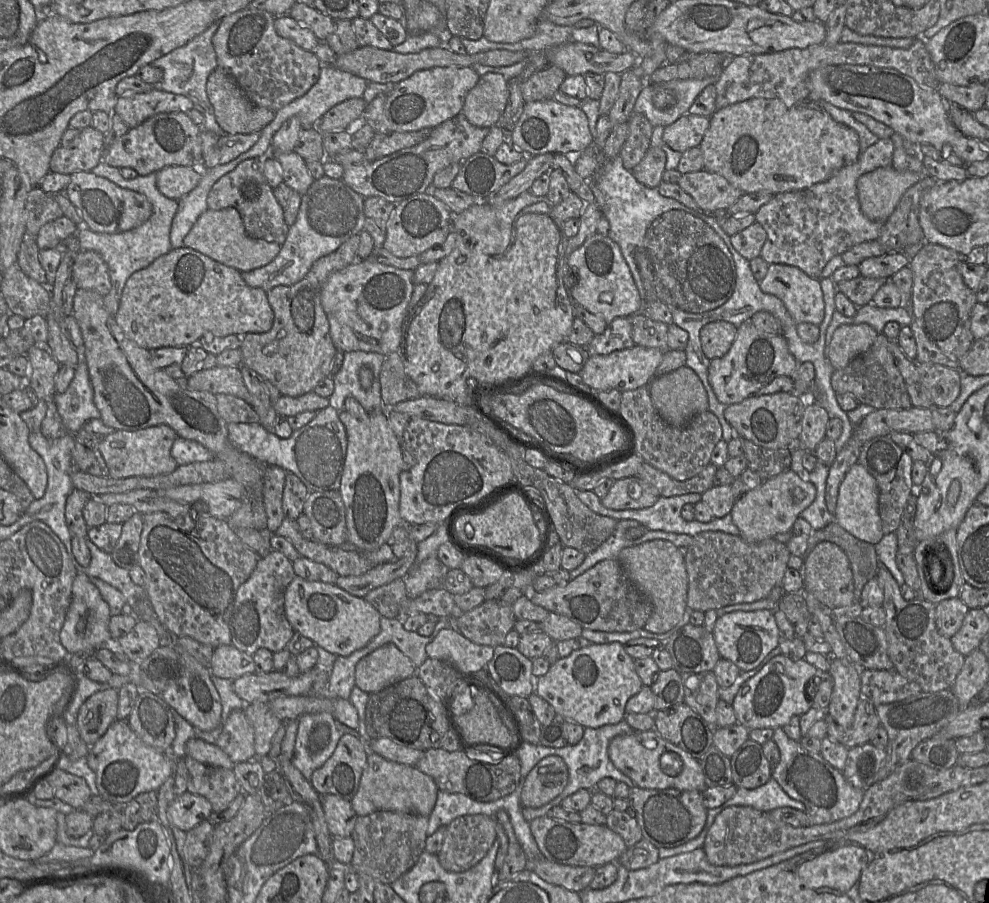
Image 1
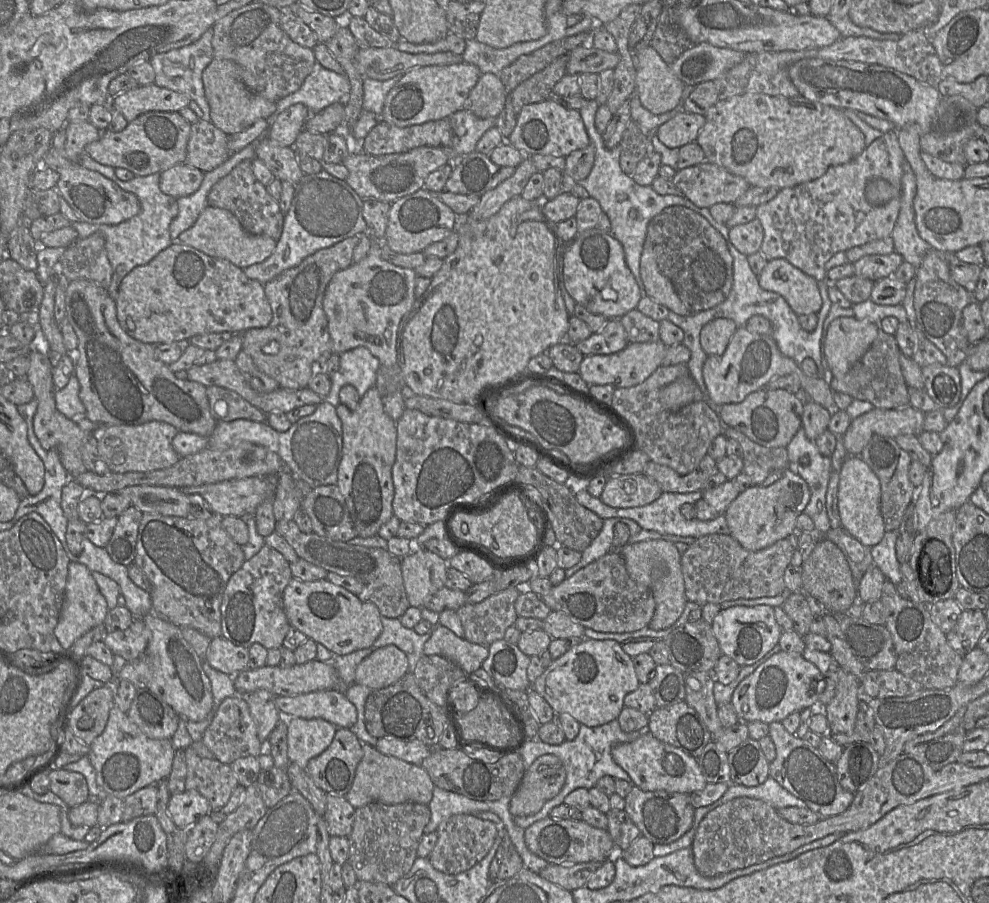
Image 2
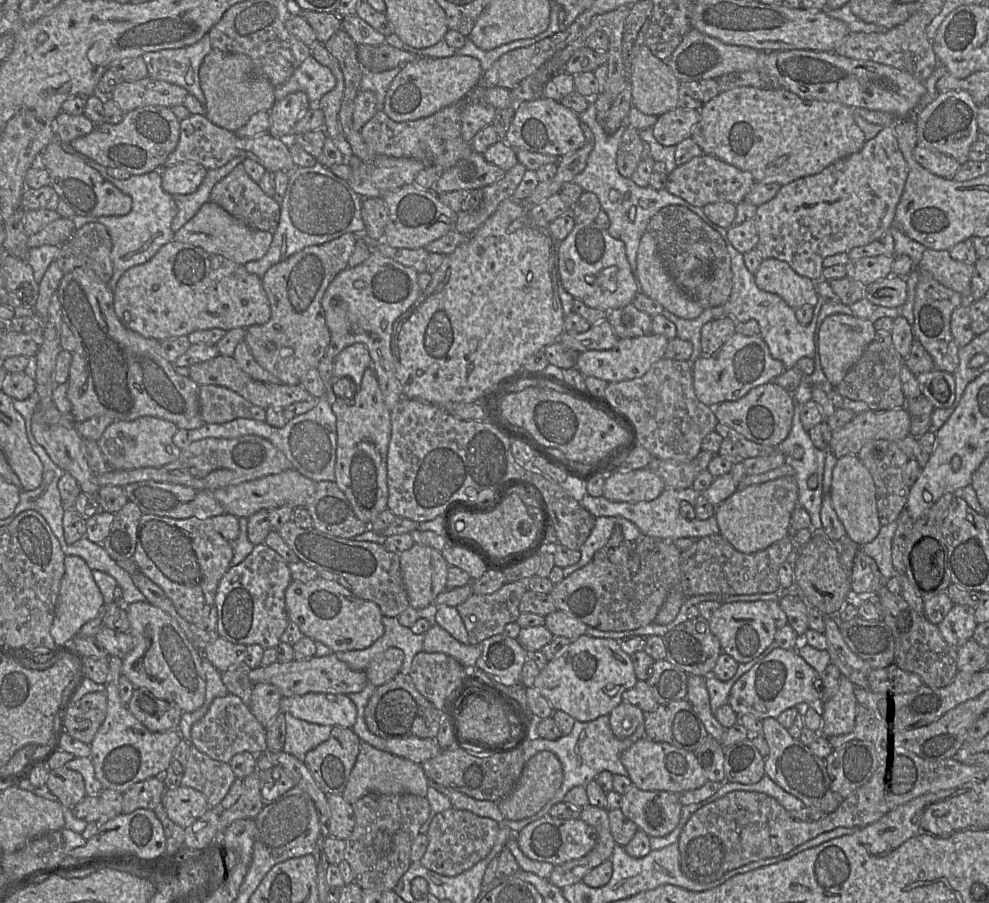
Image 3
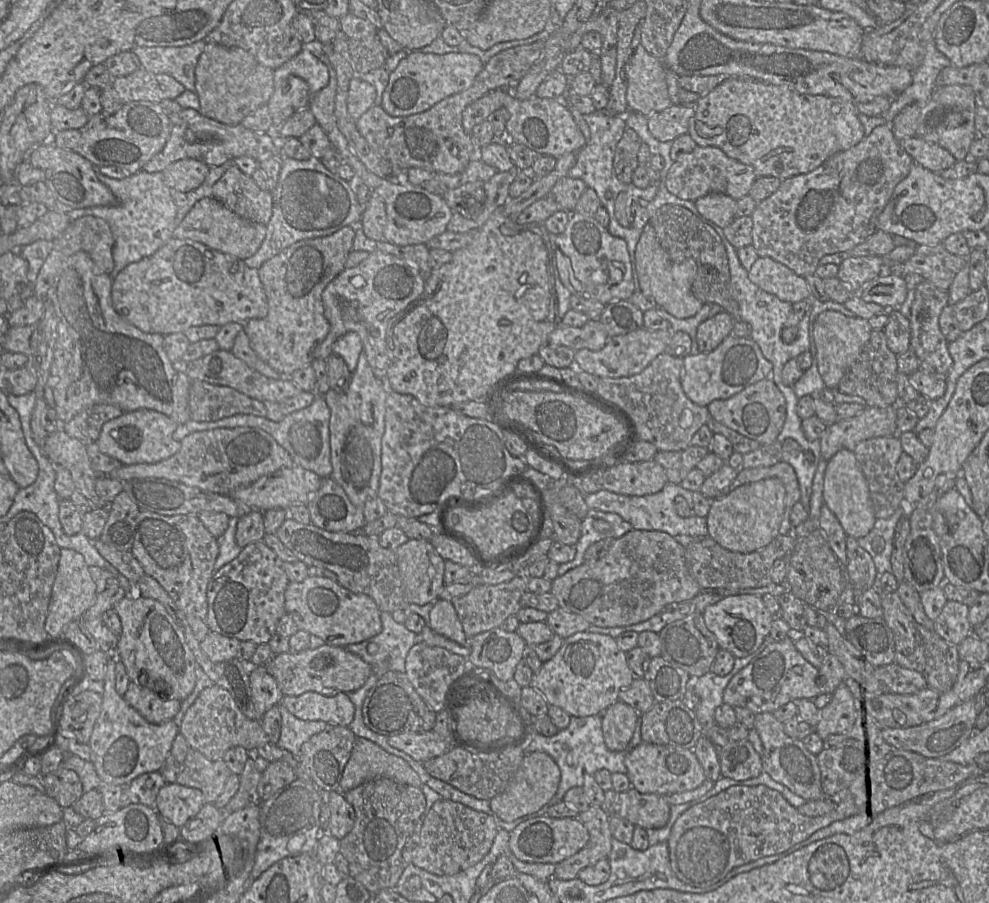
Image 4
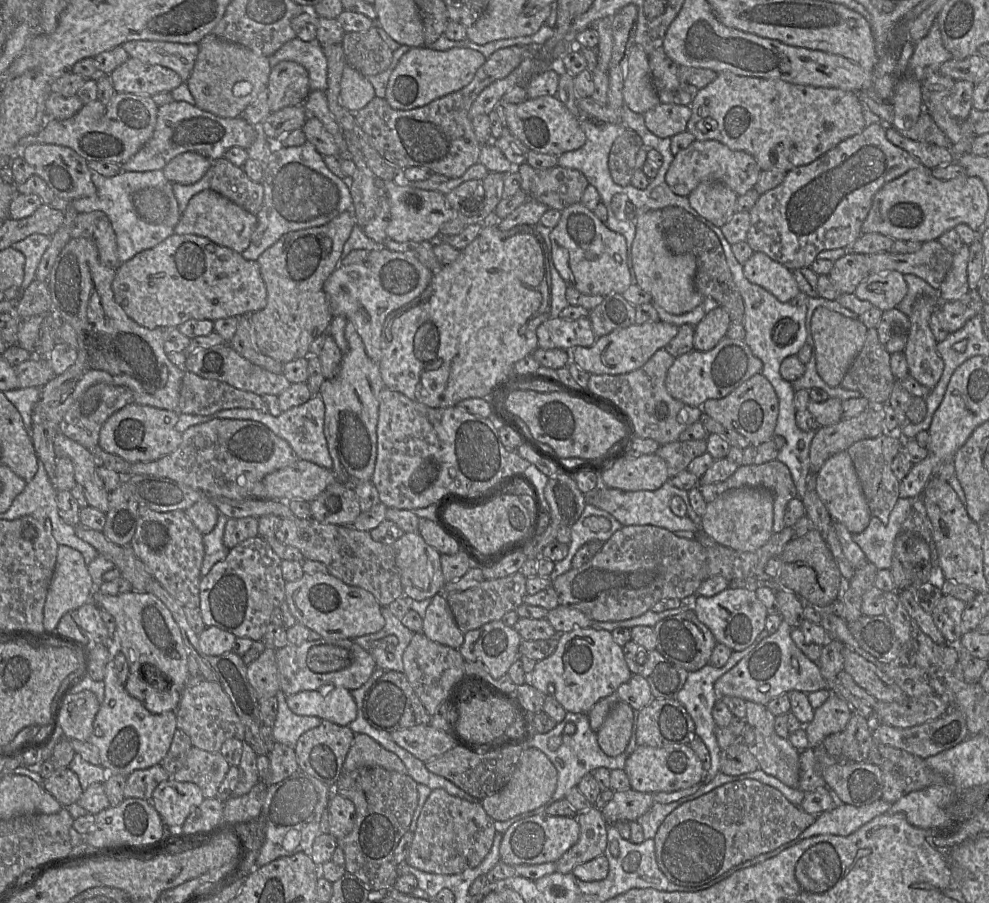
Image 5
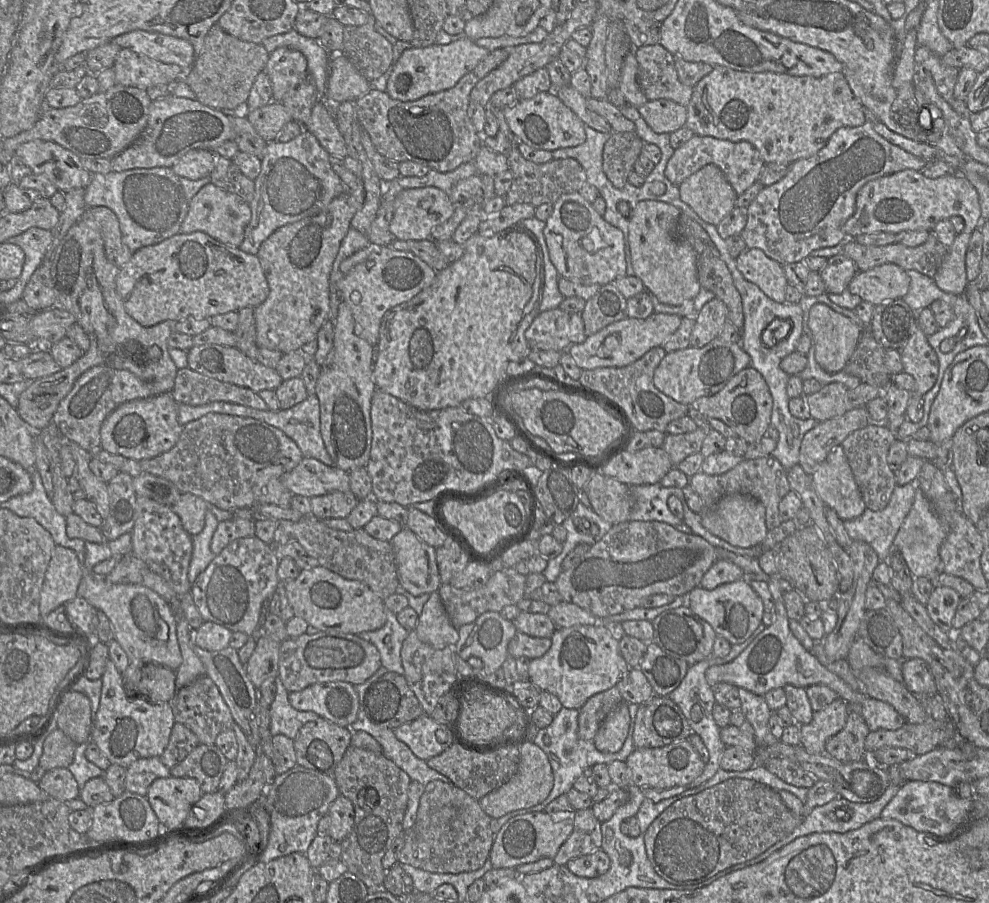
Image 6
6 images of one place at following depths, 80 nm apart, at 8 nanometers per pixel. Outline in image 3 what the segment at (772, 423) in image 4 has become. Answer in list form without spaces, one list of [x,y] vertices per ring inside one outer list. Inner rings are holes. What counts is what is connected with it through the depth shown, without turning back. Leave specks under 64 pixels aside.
[[[773,381],[752,388],[739,400],[708,407],[712,409],[718,423],[731,427],[750,441],[772,447],[778,447],[787,438],[795,409],[792,394]]]

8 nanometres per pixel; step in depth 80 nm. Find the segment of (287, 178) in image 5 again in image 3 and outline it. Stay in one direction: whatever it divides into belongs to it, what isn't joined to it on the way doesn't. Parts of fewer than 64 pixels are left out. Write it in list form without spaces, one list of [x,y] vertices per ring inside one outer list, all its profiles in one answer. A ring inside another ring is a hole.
[[[319,162],[312,167],[296,166],[288,174],[287,189],[280,203],[280,221],[269,250],[259,260],[244,265],[247,272],[261,279],[270,267],[306,247],[329,242],[346,233],[358,236],[365,231],[361,213],[363,199],[348,181],[340,179]]]

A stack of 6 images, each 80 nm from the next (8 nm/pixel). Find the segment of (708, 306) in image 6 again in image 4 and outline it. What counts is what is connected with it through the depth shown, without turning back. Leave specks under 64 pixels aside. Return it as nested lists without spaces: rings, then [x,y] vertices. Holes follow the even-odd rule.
[[[721,311],[702,322],[696,334],[698,351],[709,353],[716,349],[731,335],[734,322],[734,318],[726,311]]]

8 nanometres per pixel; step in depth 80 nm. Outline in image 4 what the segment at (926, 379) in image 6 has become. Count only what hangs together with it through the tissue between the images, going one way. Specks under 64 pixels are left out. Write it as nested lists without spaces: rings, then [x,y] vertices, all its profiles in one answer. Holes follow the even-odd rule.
[[[924,280],[917,286],[909,319],[910,348],[915,351],[919,359],[919,370],[926,373],[948,375],[953,366],[953,359],[948,350],[949,342],[939,327],[939,317],[947,305],[949,305],[948,291],[937,288],[928,280]]]

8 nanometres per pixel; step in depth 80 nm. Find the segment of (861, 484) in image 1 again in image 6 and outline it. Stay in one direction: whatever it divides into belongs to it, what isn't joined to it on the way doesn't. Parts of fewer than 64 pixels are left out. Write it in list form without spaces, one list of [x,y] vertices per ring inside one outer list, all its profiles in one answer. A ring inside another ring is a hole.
[[[841,445],[830,451],[811,477],[819,497],[842,521],[856,519],[867,509]]]

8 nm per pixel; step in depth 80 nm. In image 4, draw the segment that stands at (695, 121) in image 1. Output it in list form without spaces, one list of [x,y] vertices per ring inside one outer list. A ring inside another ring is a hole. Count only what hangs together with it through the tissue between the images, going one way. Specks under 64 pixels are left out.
[[[671,105],[648,117],[650,133],[659,141],[673,141],[689,131],[690,119],[695,115],[693,105]]]

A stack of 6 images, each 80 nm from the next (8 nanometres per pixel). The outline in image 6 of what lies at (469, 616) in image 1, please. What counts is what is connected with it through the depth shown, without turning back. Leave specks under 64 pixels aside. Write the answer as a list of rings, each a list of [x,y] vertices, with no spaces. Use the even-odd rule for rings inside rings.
[[[514,568],[493,569],[493,574],[483,586],[479,588],[455,588],[450,584],[442,584],[437,592],[455,628],[474,622],[485,612],[499,612],[508,605],[516,605],[524,598],[526,576],[518,573]]]

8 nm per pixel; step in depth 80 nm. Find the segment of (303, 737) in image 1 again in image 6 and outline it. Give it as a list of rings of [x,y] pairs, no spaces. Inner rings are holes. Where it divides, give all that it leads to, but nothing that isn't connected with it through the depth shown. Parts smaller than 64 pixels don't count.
[[[279,676],[275,679],[276,694],[269,707],[270,733],[272,736],[285,735],[294,740],[300,728],[310,721],[315,721],[319,715],[313,711],[299,711],[291,706],[289,693]]]

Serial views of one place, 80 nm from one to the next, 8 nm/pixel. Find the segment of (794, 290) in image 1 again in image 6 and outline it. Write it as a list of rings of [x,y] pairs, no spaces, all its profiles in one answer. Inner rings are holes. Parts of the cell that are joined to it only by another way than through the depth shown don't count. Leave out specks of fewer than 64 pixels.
[[[747,248],[735,261],[746,280],[756,284],[770,299],[778,303],[786,302],[788,280],[782,264],[759,248]]]

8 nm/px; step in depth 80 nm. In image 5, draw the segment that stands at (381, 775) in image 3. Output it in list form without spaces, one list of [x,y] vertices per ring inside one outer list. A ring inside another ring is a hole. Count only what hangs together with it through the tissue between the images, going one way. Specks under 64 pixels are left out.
[[[355,734],[343,764],[343,773],[349,773],[361,767],[375,766],[408,774],[406,766],[396,754],[386,750],[366,734]]]

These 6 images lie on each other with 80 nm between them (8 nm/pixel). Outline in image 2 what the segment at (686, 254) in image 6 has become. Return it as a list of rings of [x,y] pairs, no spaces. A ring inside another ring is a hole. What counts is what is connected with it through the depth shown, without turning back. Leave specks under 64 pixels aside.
[[[646,239],[640,259],[640,275],[645,292],[656,303],[670,311],[689,316],[693,313],[682,303],[672,282],[660,271],[651,242]]]

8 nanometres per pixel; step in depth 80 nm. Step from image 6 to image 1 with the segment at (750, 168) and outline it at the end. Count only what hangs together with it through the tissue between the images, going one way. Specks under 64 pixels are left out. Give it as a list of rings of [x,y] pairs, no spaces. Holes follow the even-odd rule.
[[[706,169],[684,173],[677,183],[705,212],[728,210],[744,194],[722,175]]]

